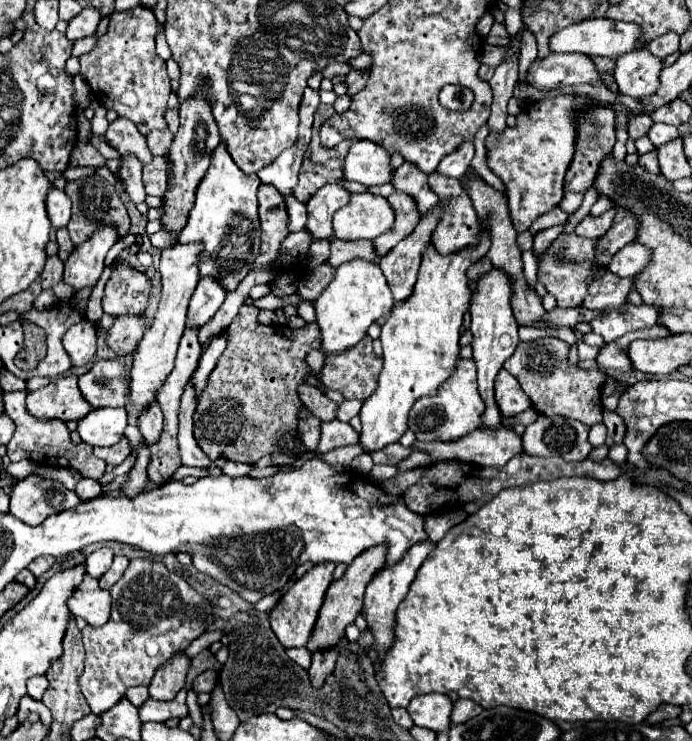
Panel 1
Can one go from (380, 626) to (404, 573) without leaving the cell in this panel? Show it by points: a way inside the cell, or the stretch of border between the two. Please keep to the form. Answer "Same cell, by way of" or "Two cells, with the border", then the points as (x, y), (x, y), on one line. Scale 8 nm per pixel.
Same cell, by way of (395, 600)

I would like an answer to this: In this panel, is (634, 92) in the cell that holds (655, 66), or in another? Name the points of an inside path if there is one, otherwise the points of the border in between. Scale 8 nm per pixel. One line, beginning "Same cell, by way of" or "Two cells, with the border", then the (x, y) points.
Same cell, by way of (645, 90)

